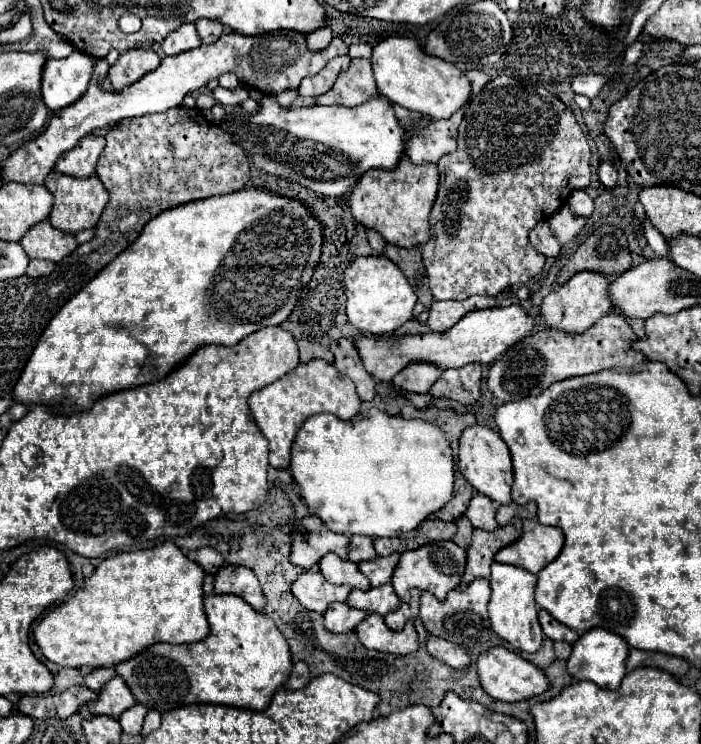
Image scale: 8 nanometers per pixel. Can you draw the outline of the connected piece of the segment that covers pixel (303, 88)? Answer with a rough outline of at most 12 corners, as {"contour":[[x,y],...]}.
{"contour":[[350,56],[332,58],[318,74],[302,80],[298,94],[316,98],[328,92]]}

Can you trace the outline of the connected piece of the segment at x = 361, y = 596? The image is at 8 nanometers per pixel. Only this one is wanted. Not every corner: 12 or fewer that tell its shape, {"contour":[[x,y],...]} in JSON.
{"contour":[[392,584],[354,588],[348,604],[386,616],[402,606]]}

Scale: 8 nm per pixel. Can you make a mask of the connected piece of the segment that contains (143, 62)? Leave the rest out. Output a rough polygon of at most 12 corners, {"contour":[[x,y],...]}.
{"contour":[[150,48],[124,52],[110,66],[114,92],[160,66]]}

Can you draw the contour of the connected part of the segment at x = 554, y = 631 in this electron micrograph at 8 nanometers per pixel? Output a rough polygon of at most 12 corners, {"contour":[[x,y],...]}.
{"contour":[[540,610],[540,624],[550,640],[570,644],[578,640],[578,632],[558,624],[546,610]]}

